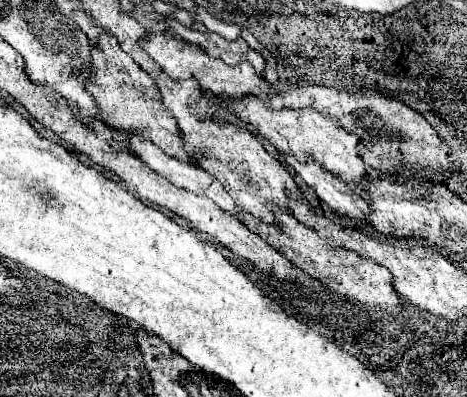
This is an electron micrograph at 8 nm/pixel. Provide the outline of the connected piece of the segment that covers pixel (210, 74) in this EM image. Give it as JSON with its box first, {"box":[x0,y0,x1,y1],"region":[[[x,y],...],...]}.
{"box":[141,34,271,98],"region":[[[147,34],[147,38],[141,40],[141,48],[163,68],[165,74],[169,74],[173,80],[181,80],[181,78],[195,78],[201,86],[201,90],[211,90],[213,94],[227,94],[229,98],[243,98],[249,96],[251,90],[255,86],[269,90],[271,86],[267,84],[267,80],[257,78],[255,70],[247,64],[241,62],[239,66],[227,66],[217,58],[207,56],[199,46],[193,46],[185,40],[177,40],[165,34]]]}

